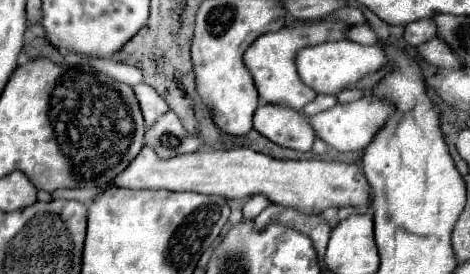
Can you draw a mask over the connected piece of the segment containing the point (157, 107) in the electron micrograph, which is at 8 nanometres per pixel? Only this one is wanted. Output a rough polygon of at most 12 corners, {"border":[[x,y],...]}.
{"border":[[137,84],[147,126],[169,110],[167,102],[151,86]]}

